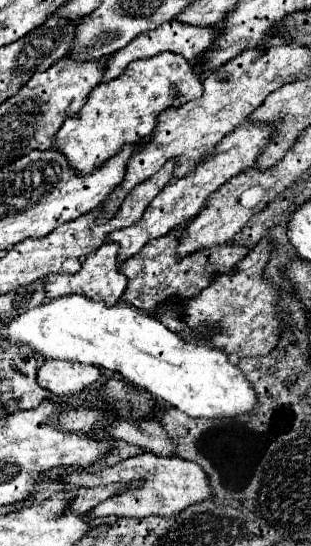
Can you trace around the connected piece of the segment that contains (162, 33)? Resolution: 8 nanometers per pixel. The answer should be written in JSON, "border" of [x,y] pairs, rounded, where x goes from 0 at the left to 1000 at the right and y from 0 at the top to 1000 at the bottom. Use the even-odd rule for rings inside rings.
{"border":[[[540,38],[534,46],[514,46],[508,53],[495,53],[495,60],[457,60],[457,68],[437,68],[431,75],[418,75],[418,82],[405,82],[405,90],[386,90],[379,97],[367,97],[354,104],[354,119],[341,119],[341,145],[334,148],[354,148],[367,141],[379,141],[405,123],[412,115],[437,112],[437,108],[463,108],[463,104],[495,104],[521,93],[553,93],[553,97],[572,97],[585,104],[598,104],[605,112],[624,112],[630,104],[656,101],[675,82],[707,68],[720,53],[714,49],[695,49],[695,46],[675,46],[675,49],[643,49],[643,46],[605,46],[605,42],[579,42],[579,38]]]}

